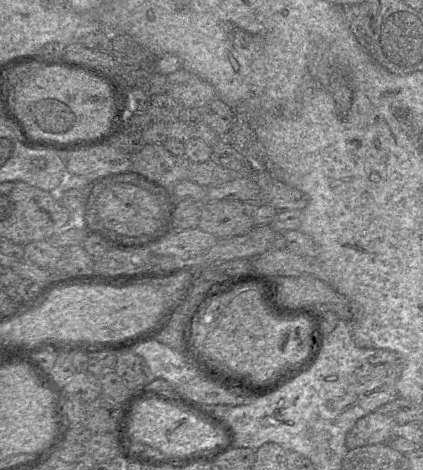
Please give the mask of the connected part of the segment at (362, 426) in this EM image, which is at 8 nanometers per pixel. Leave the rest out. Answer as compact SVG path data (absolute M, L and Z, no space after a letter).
M371 412L360 418L346 436L349 450L378 443L387 443L392 432L399 425L391 417L379 412Z

